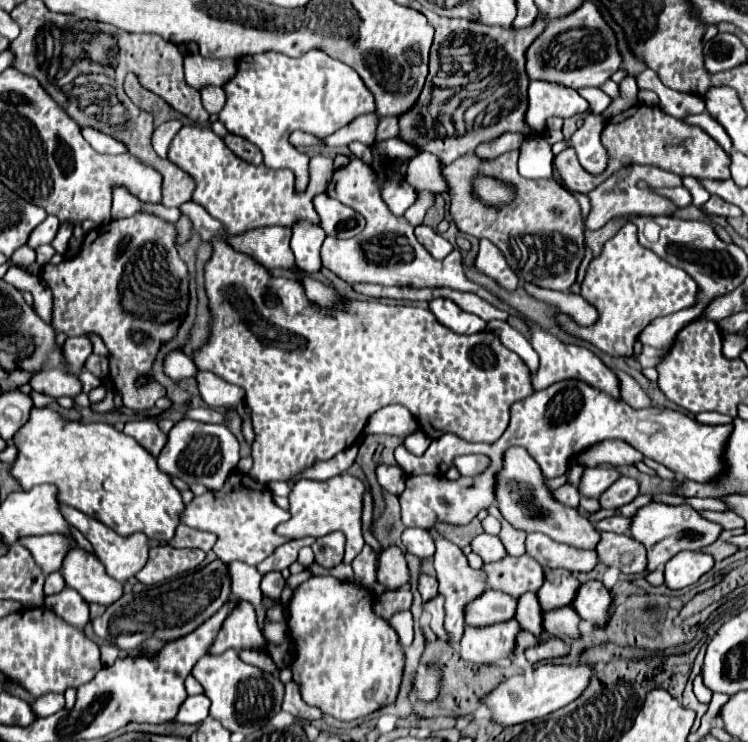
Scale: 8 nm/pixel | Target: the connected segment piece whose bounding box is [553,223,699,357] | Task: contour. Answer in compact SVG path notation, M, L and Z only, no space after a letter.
M627 223L605 243L603 253L590 262L581 295L585 295L599 313L599 319L593 325L583 327L565 313L557 313L553 319L557 319L561 329L569 335L587 339L599 351L619 357L633 349L637 335L651 319L693 307L697 303L699 285L683 269L669 265L655 253L649 253L649 249L641 247L637 243L637 227Z

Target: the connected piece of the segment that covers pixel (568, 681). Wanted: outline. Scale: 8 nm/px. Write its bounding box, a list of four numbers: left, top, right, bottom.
[481,663,593,725]

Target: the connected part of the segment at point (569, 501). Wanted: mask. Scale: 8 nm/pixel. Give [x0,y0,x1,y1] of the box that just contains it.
[553,483,581,507]

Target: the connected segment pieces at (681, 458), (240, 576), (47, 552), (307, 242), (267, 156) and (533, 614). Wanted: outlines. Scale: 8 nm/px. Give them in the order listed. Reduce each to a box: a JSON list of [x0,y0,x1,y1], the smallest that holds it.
[[395,381,731,513],[229,561,265,623],[19,535,71,575],[291,223,325,271],[219,49,375,191],[515,593,545,639]]

